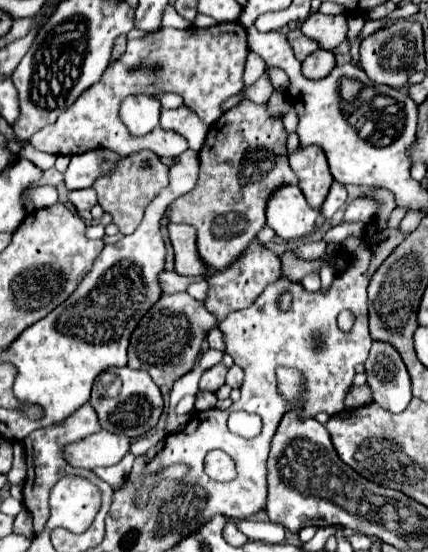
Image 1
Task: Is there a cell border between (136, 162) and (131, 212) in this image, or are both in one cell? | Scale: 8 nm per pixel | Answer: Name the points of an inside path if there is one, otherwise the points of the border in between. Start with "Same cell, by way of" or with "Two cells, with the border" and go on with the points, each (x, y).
Same cell, by way of (133, 187)

